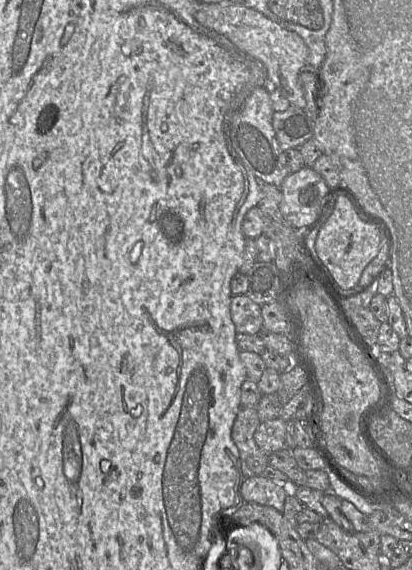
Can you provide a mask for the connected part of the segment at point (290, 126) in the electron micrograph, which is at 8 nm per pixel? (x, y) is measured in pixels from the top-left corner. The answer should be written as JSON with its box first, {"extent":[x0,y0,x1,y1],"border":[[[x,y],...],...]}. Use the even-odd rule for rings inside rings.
{"extent":[272,105,314,151],"border":[[[290,105],[286,111],[274,111],[272,125],[282,151],[299,148],[313,138],[314,121],[303,109],[294,105]]]}

